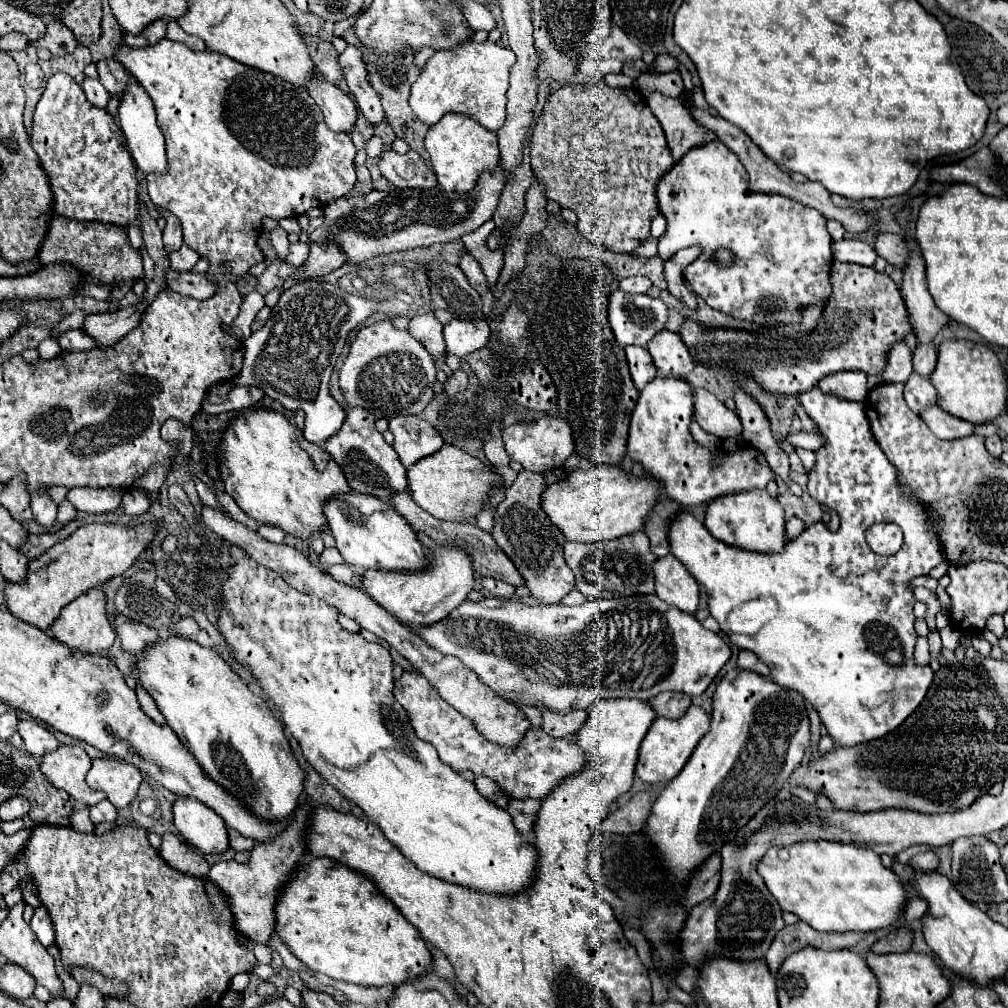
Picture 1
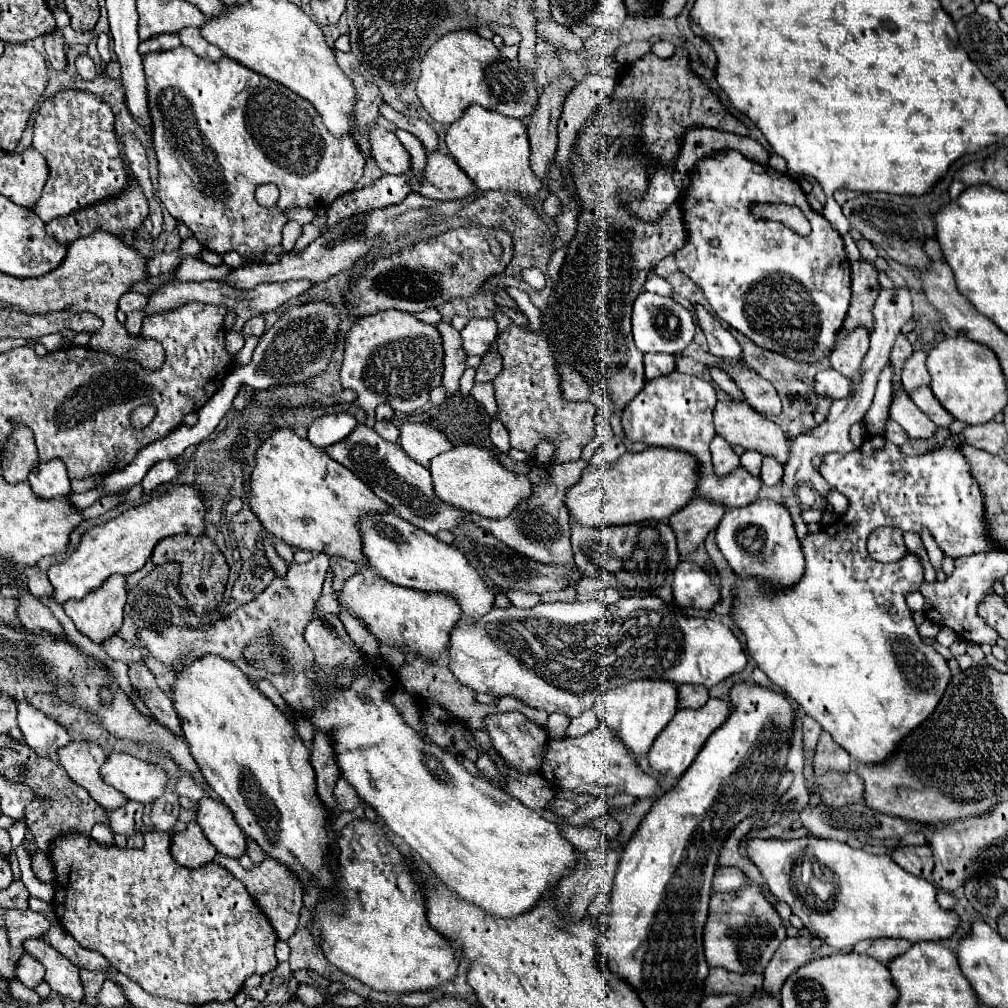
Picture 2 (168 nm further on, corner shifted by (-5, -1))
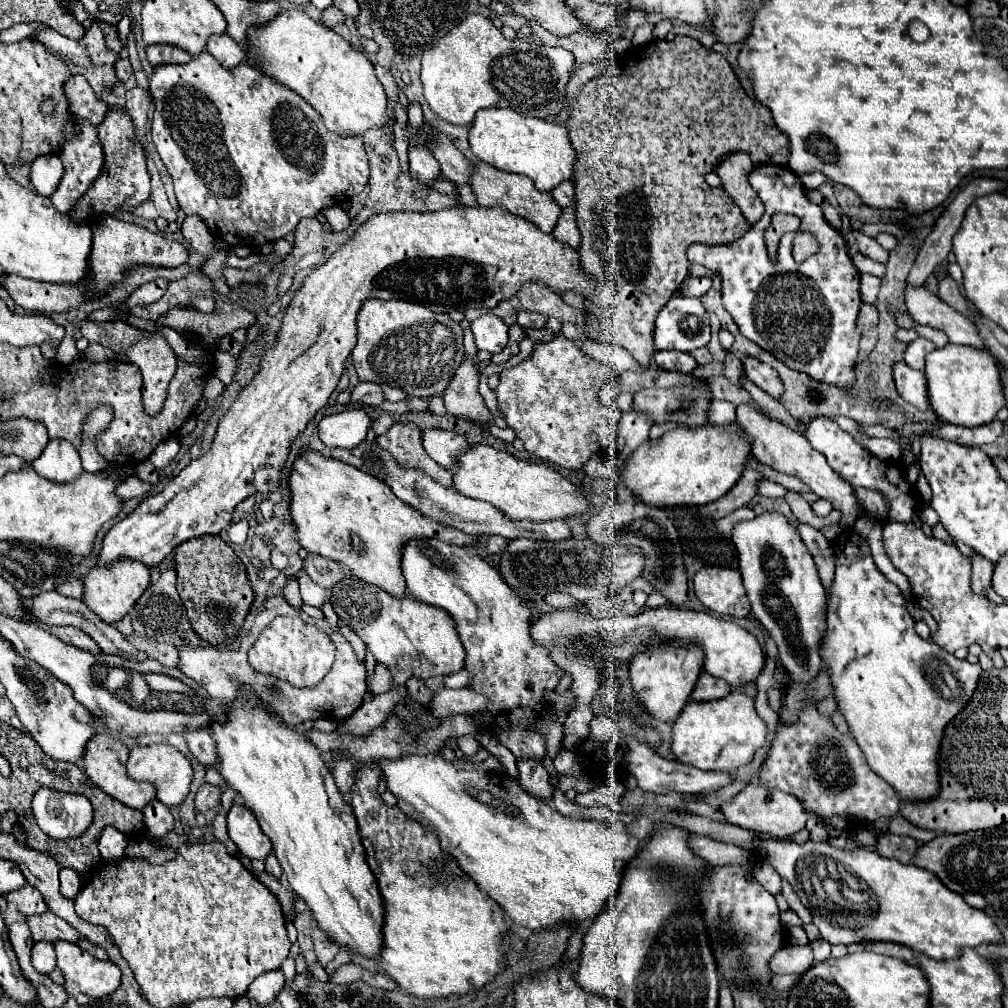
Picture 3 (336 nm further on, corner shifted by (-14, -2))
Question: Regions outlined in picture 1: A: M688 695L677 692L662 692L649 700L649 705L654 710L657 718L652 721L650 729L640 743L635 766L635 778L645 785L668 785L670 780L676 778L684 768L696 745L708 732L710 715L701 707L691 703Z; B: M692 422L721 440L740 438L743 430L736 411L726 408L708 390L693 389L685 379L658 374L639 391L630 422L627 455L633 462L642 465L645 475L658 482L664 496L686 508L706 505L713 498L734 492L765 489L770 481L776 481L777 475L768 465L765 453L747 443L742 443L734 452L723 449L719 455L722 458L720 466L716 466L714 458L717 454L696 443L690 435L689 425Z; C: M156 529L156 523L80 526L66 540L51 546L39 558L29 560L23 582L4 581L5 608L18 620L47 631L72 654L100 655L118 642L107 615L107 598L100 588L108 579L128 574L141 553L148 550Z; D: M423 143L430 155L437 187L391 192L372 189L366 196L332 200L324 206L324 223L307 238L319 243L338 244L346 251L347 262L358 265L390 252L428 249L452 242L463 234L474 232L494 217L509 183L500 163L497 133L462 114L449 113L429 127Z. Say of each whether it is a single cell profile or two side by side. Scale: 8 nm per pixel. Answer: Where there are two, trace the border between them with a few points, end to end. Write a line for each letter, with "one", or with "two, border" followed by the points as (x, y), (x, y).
A: two, border (691, 703), (678, 717), (657, 717)
B: two, border (693, 389), (693, 405), (693, 421)
C: two, border (99, 588), (90, 588), (70, 601), (59, 612), (48, 628), (48, 631)
D: two, border (499, 161), (491, 170), (485, 170), (468, 191), (443, 191), (437, 187)

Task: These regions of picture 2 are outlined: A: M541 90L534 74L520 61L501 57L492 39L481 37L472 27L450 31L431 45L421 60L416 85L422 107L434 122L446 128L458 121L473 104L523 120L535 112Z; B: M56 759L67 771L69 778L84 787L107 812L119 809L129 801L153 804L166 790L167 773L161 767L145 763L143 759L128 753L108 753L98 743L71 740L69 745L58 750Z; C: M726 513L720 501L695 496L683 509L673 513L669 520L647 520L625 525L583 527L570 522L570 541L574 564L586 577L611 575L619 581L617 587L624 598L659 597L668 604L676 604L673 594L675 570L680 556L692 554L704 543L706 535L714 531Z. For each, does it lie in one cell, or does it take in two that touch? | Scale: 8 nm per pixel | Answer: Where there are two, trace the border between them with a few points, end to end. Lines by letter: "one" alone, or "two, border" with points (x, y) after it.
A: one
B: two, border (109, 753), (99, 770), (99, 774), (105, 781), (120, 790), (130, 800)
C: two, border (668, 520), (668, 524), (673, 529), (677, 551), (680, 555)

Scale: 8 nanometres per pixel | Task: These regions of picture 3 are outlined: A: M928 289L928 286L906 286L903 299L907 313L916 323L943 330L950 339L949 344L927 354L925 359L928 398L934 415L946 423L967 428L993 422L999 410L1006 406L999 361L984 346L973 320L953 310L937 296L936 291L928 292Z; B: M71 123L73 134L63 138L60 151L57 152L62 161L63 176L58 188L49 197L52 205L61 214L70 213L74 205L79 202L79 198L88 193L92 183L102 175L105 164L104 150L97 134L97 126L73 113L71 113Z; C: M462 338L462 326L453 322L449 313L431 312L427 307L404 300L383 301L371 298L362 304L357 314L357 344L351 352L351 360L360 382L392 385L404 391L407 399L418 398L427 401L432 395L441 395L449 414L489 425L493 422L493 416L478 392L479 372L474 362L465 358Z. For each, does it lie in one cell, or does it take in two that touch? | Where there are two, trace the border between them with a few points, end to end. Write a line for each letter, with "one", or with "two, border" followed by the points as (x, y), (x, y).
A: two, border (950, 343), (969, 344), (985, 349)
B: one
C: two, border (465, 358), (453, 373), (442, 396)

